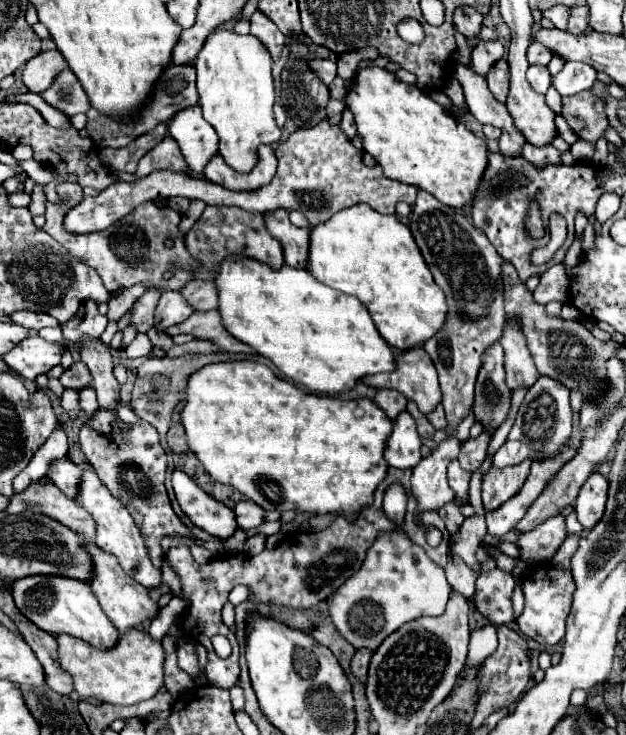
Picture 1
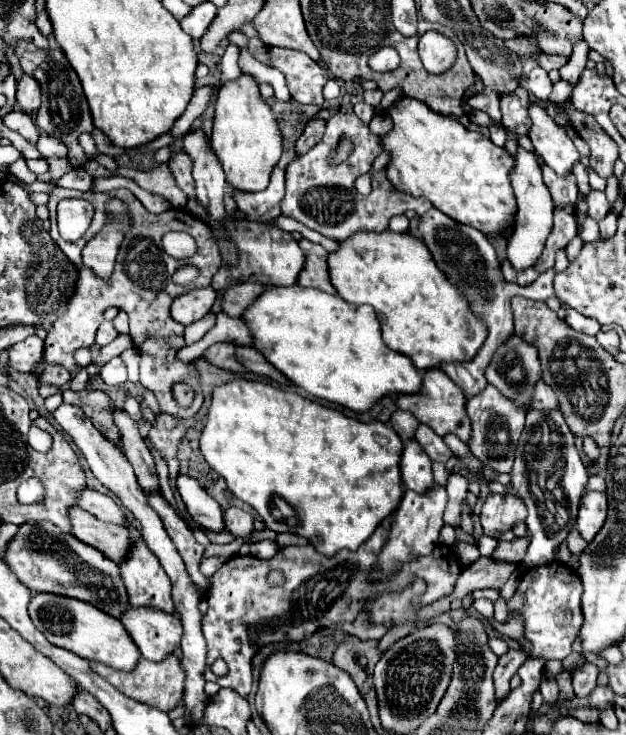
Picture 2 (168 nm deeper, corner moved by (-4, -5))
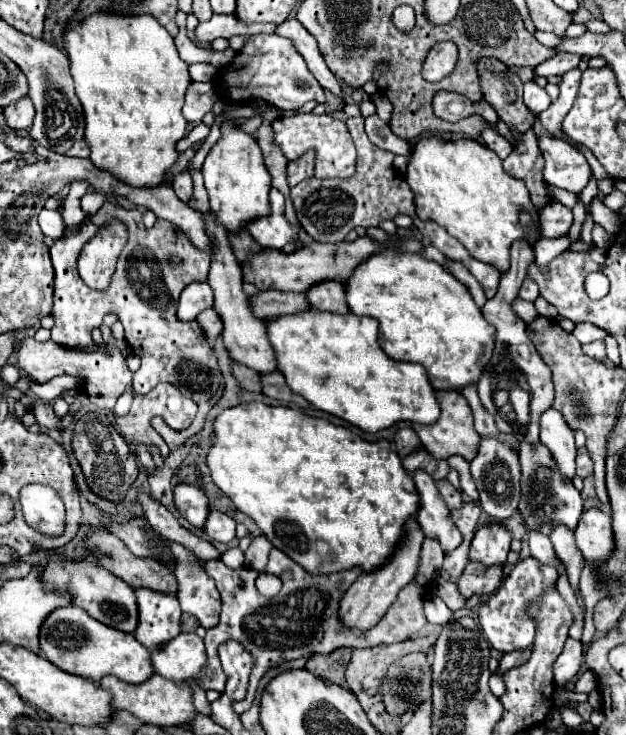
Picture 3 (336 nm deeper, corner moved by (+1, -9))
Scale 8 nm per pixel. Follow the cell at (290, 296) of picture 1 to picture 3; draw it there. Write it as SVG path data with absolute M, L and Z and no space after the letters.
M307 309L295 315L279 315L265 321L269 343L273 345L277 369L283 373L287 385L303 395L313 407L337 415L351 425L375 433L379 429L391 427L397 421L413 421L431 425L439 417L439 403L435 399L433 387L425 369L417 363L395 361L379 347L379 321L373 317L359 317L353 313L339 315L329 311Z

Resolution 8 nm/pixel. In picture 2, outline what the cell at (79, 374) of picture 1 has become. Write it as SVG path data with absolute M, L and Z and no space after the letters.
M66 389L66 391L62 391L62 397L64 397L64 403L80 407L86 413L86 417L94 423L94 427L102 433L102 437L106 437L114 445L122 447L118 427L110 419L110 405L112 405L112 401L110 401L110 397L106 393L90 391L90 389L84 389L84 391L76 393L72 389Z

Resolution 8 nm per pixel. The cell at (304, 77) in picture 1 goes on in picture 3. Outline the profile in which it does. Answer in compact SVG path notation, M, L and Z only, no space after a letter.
M309 149L297 161L289 161L289 165L287 165L287 179L289 179L291 187L301 183L303 179L313 177L313 169L315 169L315 161L313 159L315 159L315 151Z

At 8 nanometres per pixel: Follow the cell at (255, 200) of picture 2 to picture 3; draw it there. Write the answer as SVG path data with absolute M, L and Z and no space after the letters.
M279 189L269 191L271 213L265 217L257 217L247 223L247 231L257 239L261 247L283 249L289 241L299 241L299 233L285 219L285 199Z

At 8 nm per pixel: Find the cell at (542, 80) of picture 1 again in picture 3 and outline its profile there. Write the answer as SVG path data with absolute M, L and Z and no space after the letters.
M533 79L525 83L525 105L529 107L529 111L533 115L539 115L541 111L545 111L549 107L549 103L551 103L551 99L543 87L539 87Z

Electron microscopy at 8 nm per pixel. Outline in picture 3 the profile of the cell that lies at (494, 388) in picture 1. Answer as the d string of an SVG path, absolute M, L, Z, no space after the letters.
M481 435L479 441L479 451L475 459L471 461L471 475L477 483L481 507L489 513L491 519L495 521L505 521L517 511L517 501L519 501L519 459L517 453L511 445L499 441L497 437Z

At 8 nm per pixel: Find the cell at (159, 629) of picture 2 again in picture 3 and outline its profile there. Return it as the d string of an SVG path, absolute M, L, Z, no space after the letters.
M179 633L175 639L149 653L155 673L173 681L195 679L205 663L203 639L195 633Z

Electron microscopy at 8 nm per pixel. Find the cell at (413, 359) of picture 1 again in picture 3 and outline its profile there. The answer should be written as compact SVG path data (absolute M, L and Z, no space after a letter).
M435 391L435 397L441 407L439 419L431 425L411 425L421 439L421 445L437 459L439 457L447 459L449 455L461 455L467 461L471 461L477 455L479 435L473 427L473 415L471 415L471 407L469 407L467 399L459 391Z

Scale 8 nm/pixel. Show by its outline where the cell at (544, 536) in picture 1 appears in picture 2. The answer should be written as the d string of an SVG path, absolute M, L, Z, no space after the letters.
M480 557L474 565L466 567L460 573L460 577L456 581L456 589L454 589L454 593L458 593L458 597L454 597L454 599L464 599L468 593L472 593L476 589L500 589L508 581L508 577L512 575L514 569L516 569L514 563Z

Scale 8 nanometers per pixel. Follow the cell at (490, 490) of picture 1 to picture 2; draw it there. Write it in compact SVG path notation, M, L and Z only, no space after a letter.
M490 495L480 513L480 525L484 535L500 541L500 535L526 519L526 505L512 495Z

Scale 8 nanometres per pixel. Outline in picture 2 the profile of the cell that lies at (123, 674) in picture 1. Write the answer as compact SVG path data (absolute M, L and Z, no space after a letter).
M168 655L162 663L154 663L154 661L144 661L140 659L136 669L126 673L126 671L118 671L118 669L112 669L108 665L102 665L102 663L90 663L92 669L104 677L108 683L112 683L120 693L124 693L126 697L138 701L138 703L146 703L146 705L152 705L152 707L158 707L160 711L172 711L184 697L184 671L180 667L180 661L174 657L174 655Z

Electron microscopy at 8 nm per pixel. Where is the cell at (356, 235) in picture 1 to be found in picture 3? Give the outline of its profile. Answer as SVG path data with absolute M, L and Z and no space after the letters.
M387 249L385 255L375 253L353 269L345 281L345 295L351 313L371 315L379 319L379 345L397 361L413 361L425 367L433 389L461 389L477 383L481 369L489 363L493 353L493 327L483 319L483 313L473 303L471 293L439 263L415 253L399 253Z

